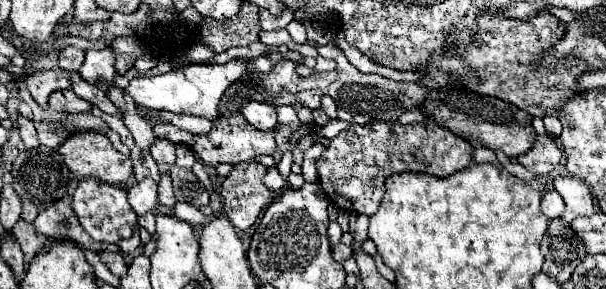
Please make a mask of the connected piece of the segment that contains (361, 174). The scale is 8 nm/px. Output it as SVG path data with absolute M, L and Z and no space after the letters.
M432 120L418 124L392 124L392 122L372 122L366 126L354 124L348 130L342 130L336 138L330 140L330 146L322 152L318 160L318 178L322 190L330 196L334 204L342 210L348 206L352 212L372 216L380 204L384 192L384 180L396 172L426 172L438 178L450 176L456 170L462 170L472 160L472 146L440 128Z

